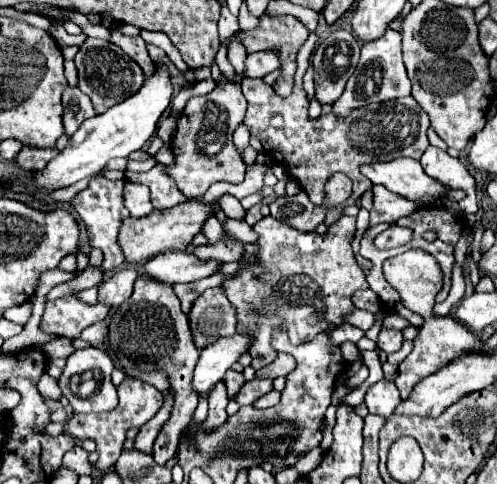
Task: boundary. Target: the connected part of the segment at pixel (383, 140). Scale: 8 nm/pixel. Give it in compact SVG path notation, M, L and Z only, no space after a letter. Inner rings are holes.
M296 71L294 75L294 91L290 97L278 97L262 79L242 79L240 85L248 101L244 123L248 125L250 133L260 139L264 153L272 157L274 163L282 165L288 177L292 177L308 193L312 203L324 203L324 185L334 173L342 171L352 179L350 199L338 209L326 211L326 225L332 225L340 217L342 207L354 205L362 193L370 189L370 181L360 173L360 165L374 161L392 161L396 157L420 159L428 149L426 131L430 127L430 119L410 95L356 109L346 119L338 119L330 113L312 121L308 119L308 99L302 89L302 73Z

